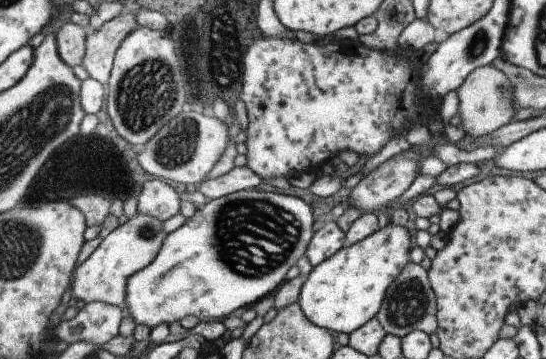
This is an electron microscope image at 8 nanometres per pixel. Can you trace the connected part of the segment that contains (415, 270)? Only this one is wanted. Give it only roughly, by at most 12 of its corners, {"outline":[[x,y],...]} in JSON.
{"outline":[[408,262],[374,319],[400,339],[437,328],[426,271]]}

